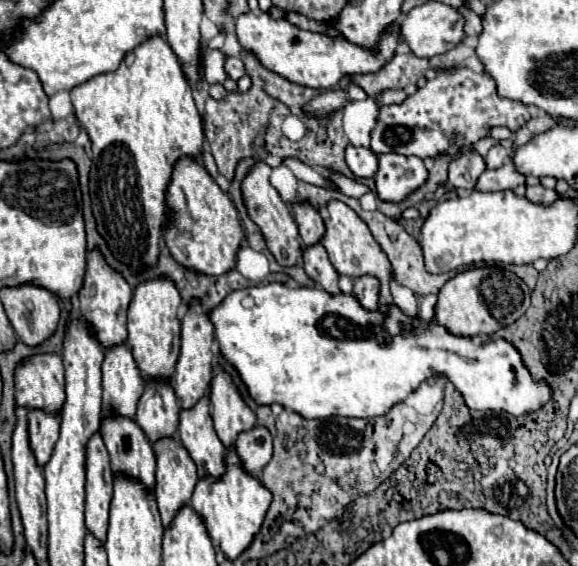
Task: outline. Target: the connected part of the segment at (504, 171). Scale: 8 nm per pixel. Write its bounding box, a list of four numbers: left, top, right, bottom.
[477,157,525,191]

